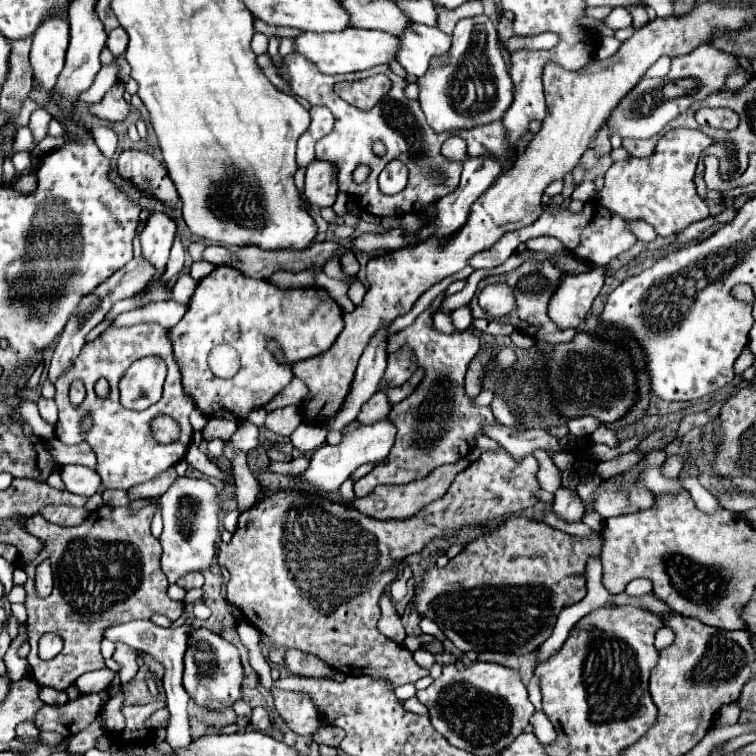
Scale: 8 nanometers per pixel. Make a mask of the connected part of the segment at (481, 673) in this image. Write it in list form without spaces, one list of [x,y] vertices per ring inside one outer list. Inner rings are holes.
[[[475,661],[463,671],[453,663],[443,665],[441,677],[427,689],[417,691],[417,697],[429,709],[433,727],[447,739],[447,743],[475,755],[501,753],[507,749],[507,745],[523,733],[523,727],[535,711],[517,671],[483,661]]]

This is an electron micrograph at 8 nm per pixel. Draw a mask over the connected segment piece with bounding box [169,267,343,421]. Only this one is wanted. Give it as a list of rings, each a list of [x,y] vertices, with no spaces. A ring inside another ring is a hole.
[[[215,267],[215,271],[211,271],[205,279],[199,281],[185,317],[173,329],[169,329],[169,333],[171,333],[171,343],[175,345],[177,365],[181,367],[181,373],[183,373],[183,387],[187,389],[187,393],[191,393],[195,407],[199,407],[207,417],[243,421],[251,409],[271,401],[293,379],[291,365],[295,361],[309,359],[327,351],[335,343],[341,329],[343,329],[343,309],[321,287],[279,289],[265,279],[249,279],[249,277],[243,277],[241,273],[235,273],[233,269]],[[269,339],[275,339],[283,347],[287,365],[277,363],[275,357],[269,353],[269,349],[265,347]],[[221,343],[231,345],[241,355],[241,369],[229,379],[215,377],[207,365],[207,357],[211,349]]]

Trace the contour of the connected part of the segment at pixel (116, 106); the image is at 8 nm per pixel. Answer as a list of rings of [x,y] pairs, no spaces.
[[[119,81],[115,83],[107,93],[105,97],[101,99],[101,103],[97,105],[89,105],[89,113],[99,117],[99,119],[105,119],[105,121],[123,121],[129,113],[129,103],[123,99],[123,91],[125,91],[125,85]]]

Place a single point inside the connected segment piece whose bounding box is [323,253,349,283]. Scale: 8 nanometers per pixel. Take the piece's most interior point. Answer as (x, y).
(332, 268)

